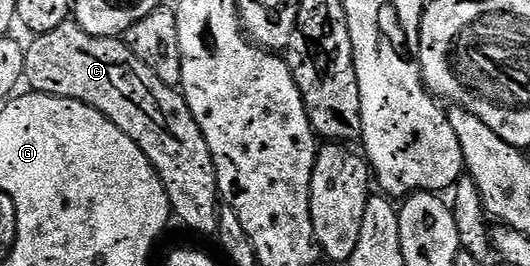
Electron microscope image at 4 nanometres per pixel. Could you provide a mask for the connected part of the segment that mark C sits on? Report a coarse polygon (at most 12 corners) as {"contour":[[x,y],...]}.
{"contour":[[67,22],[25,49],[35,92],[100,110],[173,215],[217,233],[214,159],[181,91]]}

